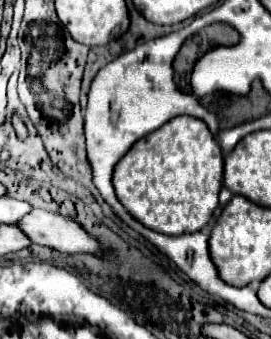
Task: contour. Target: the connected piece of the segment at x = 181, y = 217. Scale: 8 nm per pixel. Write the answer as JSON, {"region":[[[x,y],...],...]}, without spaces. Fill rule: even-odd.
{"region":[[[181,115],[139,139],[113,169],[113,187],[121,205],[145,227],[183,235],[205,227],[217,209],[223,179],[223,157],[203,121]]]}

